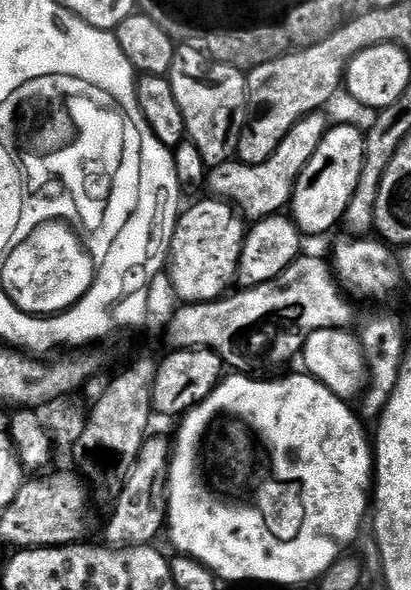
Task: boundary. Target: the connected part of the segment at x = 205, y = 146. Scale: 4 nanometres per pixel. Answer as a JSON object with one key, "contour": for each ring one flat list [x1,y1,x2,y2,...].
{"contour":[[184,43,177,48,172,70,166,76,174,91,178,111,182,111,187,140,192,140,205,166,220,165,230,153,230,138,234,133,232,120,246,105,245,74,234,65,213,61,203,48]]}

